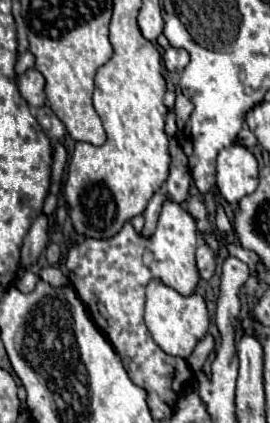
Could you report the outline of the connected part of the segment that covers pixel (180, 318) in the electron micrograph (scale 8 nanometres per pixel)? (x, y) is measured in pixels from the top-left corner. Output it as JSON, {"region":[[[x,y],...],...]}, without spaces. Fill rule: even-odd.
{"region":[[[152,281],[146,289],[146,325],[148,331],[152,333],[156,345],[166,351],[168,355],[176,355],[182,359],[188,359],[192,351],[196,349],[198,341],[208,333],[208,309],[206,301],[194,293],[190,297],[182,297],[174,289],[162,285],[160,281]]]}

